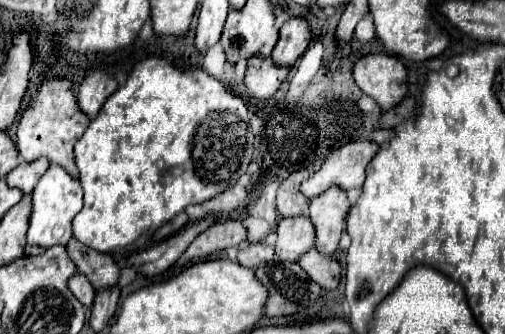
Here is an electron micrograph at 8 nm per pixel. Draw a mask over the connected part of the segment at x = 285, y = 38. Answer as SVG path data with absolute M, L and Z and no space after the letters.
M288 19L280 29L280 39L272 51L272 61L280 67L292 67L310 45L310 27L304 19Z

